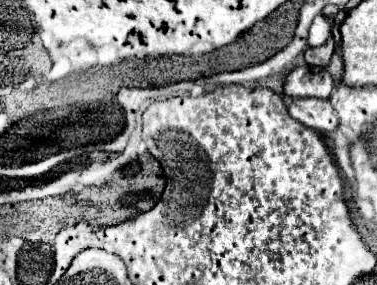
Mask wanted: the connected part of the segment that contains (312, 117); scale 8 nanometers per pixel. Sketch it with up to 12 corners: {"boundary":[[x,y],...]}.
{"boundary":[[296,98],[290,116],[302,126],[330,132],[338,114],[328,100]]}

